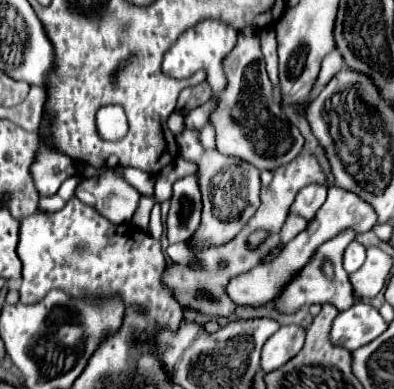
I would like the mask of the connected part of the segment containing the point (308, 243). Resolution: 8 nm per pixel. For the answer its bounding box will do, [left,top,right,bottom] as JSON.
[227,186,377,306]

